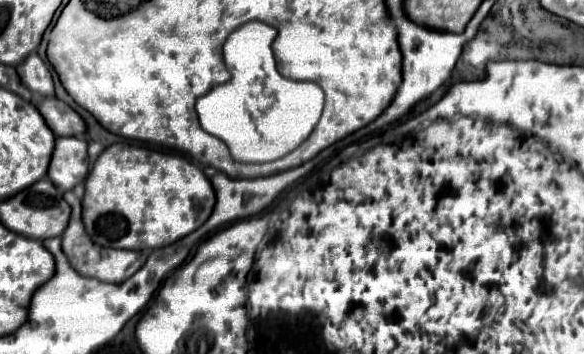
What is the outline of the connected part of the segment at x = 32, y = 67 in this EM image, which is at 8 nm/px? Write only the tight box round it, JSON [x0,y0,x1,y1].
[16,53,54,97]

